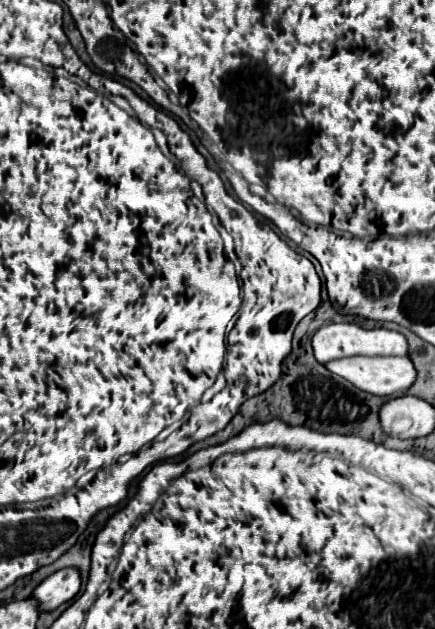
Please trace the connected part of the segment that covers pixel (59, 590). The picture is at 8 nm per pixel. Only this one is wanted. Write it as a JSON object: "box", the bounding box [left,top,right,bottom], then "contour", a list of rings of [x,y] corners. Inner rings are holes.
{"box":[32,568,80,612],"contour":[[[64,568],[42,580],[32,598],[38,602],[38,612],[52,612],[64,602],[72,600],[80,590],[80,574],[76,568]]]}

